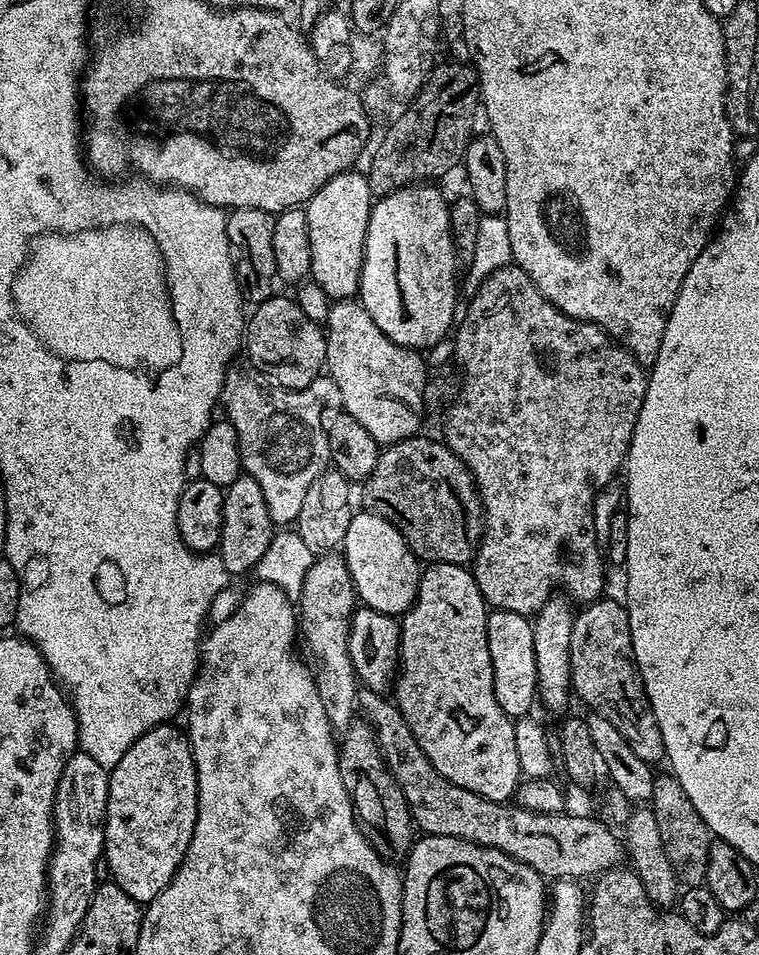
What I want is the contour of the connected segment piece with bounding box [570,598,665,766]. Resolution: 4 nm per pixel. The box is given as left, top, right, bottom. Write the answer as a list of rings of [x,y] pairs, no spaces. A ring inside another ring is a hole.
[[[601,598],[581,607],[575,613],[570,634],[570,666],[572,667],[572,691],[595,715],[606,718],[610,726],[615,726],[618,734],[626,738],[630,750],[642,758],[642,762],[653,766],[665,759],[662,730],[658,730],[658,718],[650,706],[650,698],[644,689],[640,671],[634,658],[634,646],[630,634],[630,618],[627,607],[616,600]]]

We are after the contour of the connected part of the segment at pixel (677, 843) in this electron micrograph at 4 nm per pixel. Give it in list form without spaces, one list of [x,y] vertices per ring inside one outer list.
[[[671,774],[656,776],[650,807],[658,822],[658,831],[662,834],[662,846],[666,850],[666,858],[676,872],[677,881],[690,888],[701,887],[706,881],[708,848],[713,841],[702,814],[694,810],[694,802],[690,802],[686,790],[682,790],[676,777]]]

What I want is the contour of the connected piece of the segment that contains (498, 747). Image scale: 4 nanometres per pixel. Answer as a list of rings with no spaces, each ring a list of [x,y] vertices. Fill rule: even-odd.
[[[432,564],[425,567],[420,573],[420,585],[416,591],[416,600],[412,607],[404,613],[399,621],[400,625],[400,667],[394,681],[394,703],[404,715],[404,721],[410,726],[418,746],[426,754],[426,758],[435,766],[440,776],[445,776],[450,783],[459,788],[470,790],[487,800],[508,802],[516,795],[516,787],[520,785],[522,773],[518,762],[517,747],[514,744],[513,721],[504,713],[502,706],[498,706],[498,698],[494,698],[494,678],[492,677],[492,663],[490,650],[486,642],[486,622],[489,609],[484,602],[484,595],[478,590],[476,577],[467,567],[458,564]]]

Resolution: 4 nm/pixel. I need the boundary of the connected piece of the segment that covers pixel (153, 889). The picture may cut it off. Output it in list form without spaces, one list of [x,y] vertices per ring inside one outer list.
[[[171,723],[160,724],[157,728],[151,728],[149,732],[142,734],[142,738],[138,738],[134,742],[134,746],[130,746],[130,750],[126,750],[126,754],[122,754],[122,762],[118,762],[118,766],[114,766],[108,773],[108,809],[104,815],[104,851],[102,854],[109,863],[111,879],[141,906],[146,906],[154,897],[162,894],[162,890],[166,890],[166,886],[174,878],[174,874],[190,846],[190,838],[194,834],[196,815],[198,814],[196,763],[192,757],[192,745],[189,744],[187,735],[181,729],[179,732],[178,729],[172,727]]]

